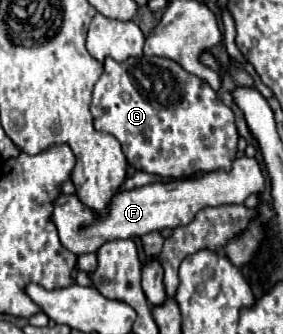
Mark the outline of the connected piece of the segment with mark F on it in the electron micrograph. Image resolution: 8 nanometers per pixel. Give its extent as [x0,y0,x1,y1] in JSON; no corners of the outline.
[53,156,265,256]

